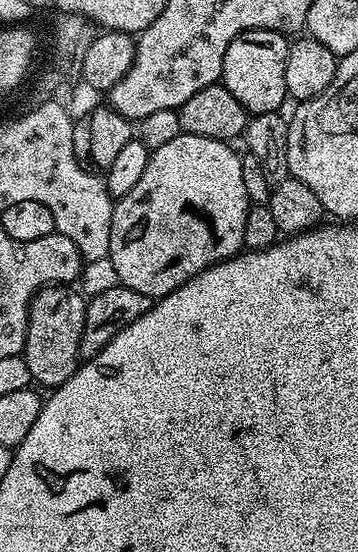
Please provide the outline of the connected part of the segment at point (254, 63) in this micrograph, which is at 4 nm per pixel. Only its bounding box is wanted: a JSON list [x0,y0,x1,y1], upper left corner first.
[220,31,289,115]

